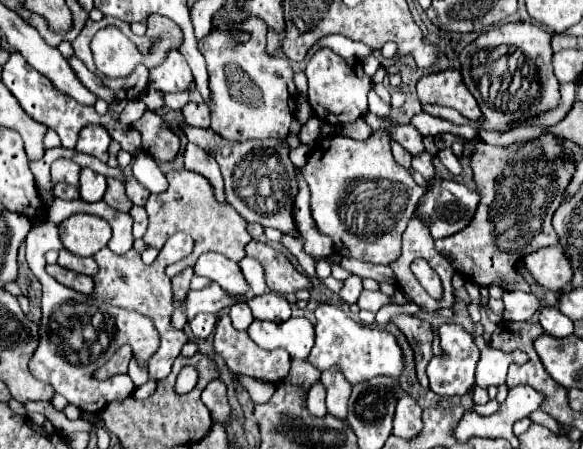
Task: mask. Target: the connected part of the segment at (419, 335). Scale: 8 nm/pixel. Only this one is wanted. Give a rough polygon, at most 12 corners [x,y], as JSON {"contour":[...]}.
{"contour":[[399,315],[393,323],[407,337],[415,353],[421,387],[429,387],[425,365],[433,357],[429,323]]}

